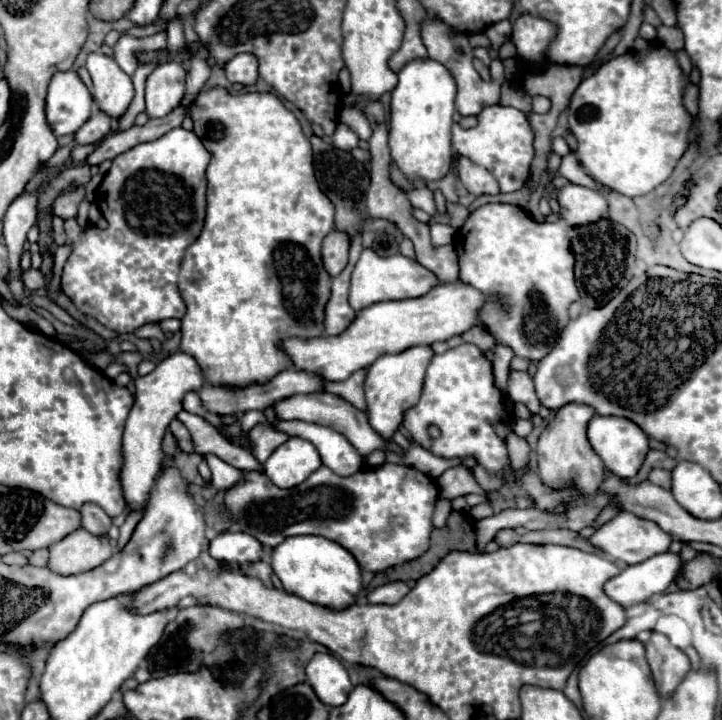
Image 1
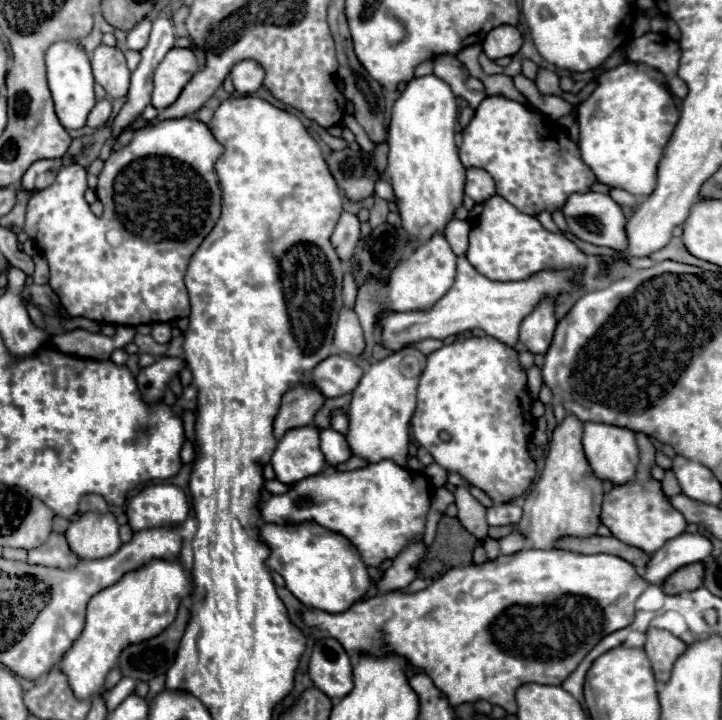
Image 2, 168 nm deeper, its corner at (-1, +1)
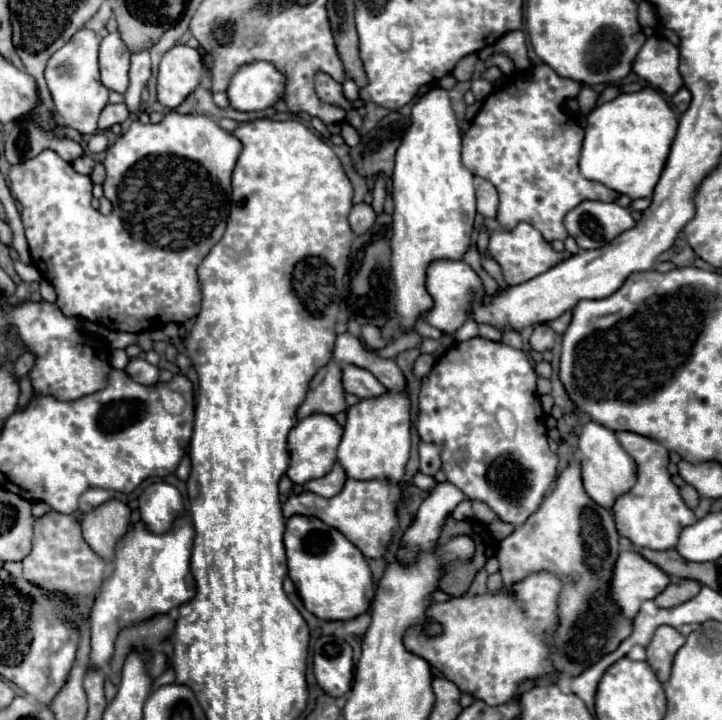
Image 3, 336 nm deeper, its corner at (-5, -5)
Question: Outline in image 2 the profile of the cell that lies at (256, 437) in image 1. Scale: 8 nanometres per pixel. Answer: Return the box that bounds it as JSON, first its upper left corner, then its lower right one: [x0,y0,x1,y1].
[274,388,324,440]

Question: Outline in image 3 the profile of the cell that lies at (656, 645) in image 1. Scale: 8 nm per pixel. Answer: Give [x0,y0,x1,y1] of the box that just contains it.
[646,626,686,682]

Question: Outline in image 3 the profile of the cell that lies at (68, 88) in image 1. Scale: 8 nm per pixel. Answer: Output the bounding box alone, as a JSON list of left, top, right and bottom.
[44,28,108,134]

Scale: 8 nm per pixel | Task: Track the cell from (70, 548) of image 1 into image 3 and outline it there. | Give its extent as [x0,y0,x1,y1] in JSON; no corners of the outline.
[82,500,130,562]

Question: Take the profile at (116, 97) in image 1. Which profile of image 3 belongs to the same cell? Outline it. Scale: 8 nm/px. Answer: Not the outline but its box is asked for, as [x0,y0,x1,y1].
[100,32,130,94]

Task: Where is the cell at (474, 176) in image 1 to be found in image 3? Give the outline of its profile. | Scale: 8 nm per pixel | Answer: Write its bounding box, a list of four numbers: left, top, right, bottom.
[474,176,498,218]

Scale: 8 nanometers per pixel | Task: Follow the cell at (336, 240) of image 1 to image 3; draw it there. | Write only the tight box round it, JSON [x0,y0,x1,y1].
[350,204,376,234]

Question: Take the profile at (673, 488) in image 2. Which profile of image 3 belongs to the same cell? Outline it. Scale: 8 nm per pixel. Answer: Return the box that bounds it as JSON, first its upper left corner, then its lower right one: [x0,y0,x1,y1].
[680,486,700,510]

